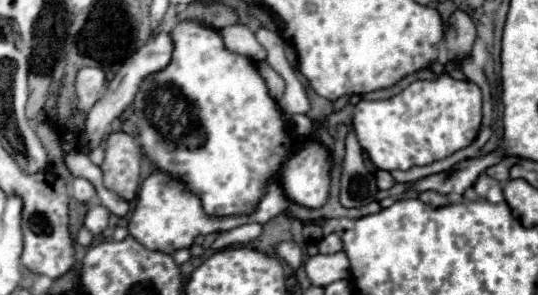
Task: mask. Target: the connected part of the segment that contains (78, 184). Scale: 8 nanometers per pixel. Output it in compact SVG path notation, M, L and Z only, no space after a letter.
M79 177L79 179L73 179L73 197L75 197L79 203L89 205L89 203L93 203L93 201L97 199L97 191L95 191L95 187L91 185L91 181Z

